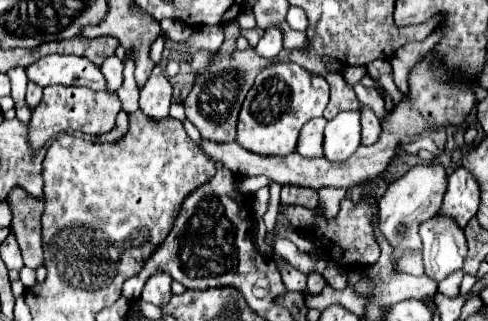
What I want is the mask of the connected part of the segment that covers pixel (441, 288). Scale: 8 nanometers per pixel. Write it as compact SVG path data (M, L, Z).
M457 270L438 284L437 291L443 295L454 295L456 297L460 293L462 279L463 271Z

